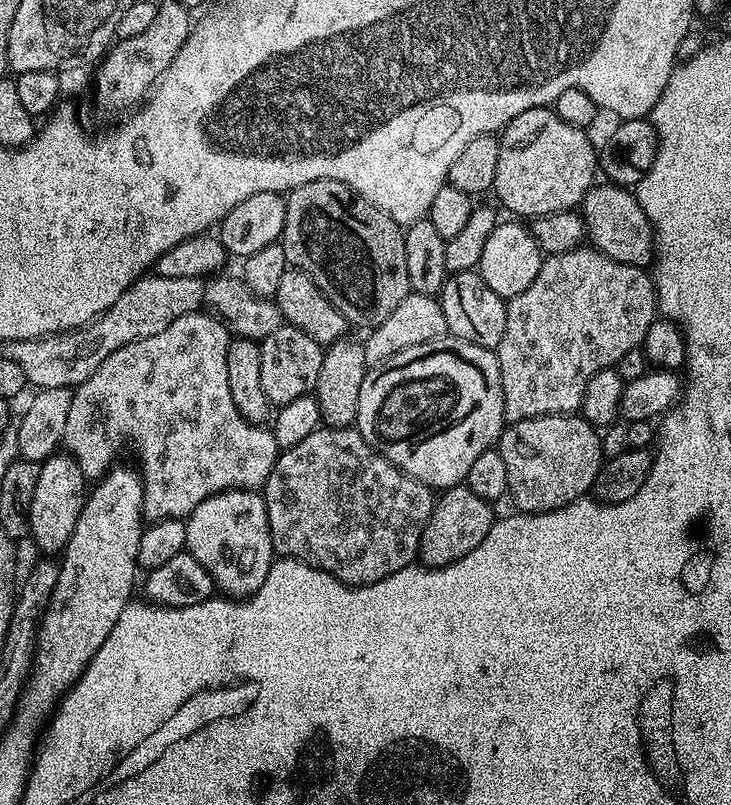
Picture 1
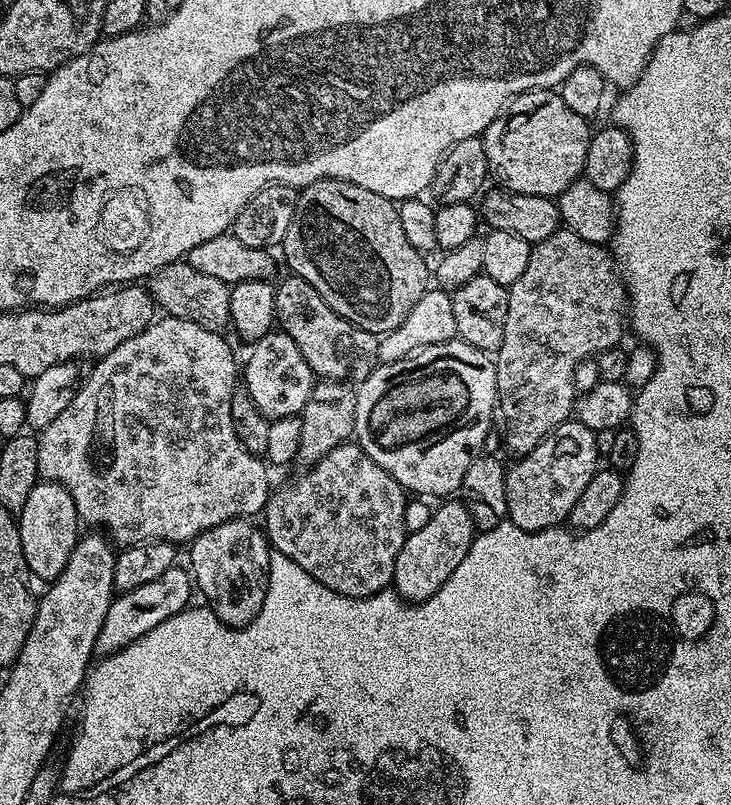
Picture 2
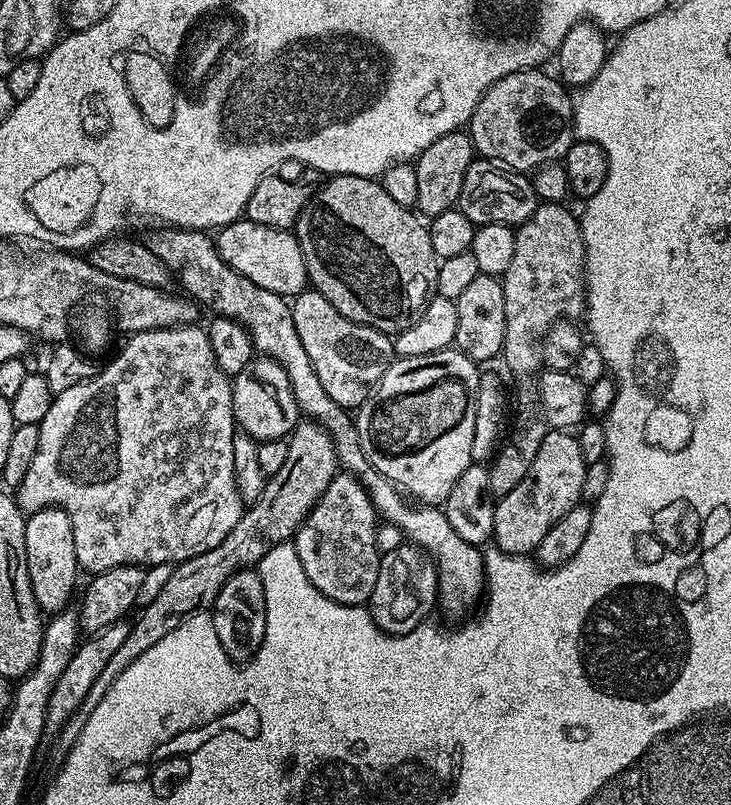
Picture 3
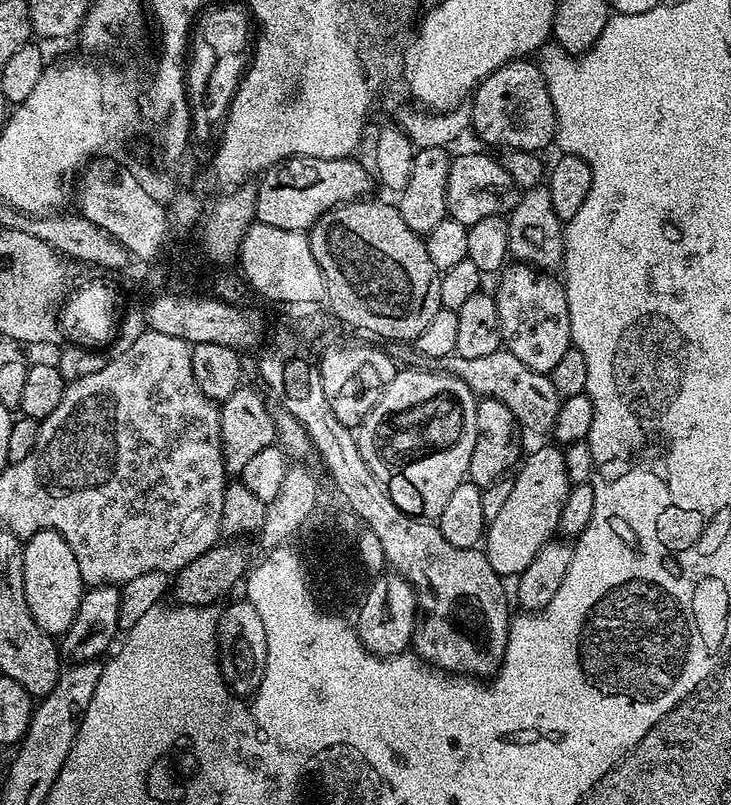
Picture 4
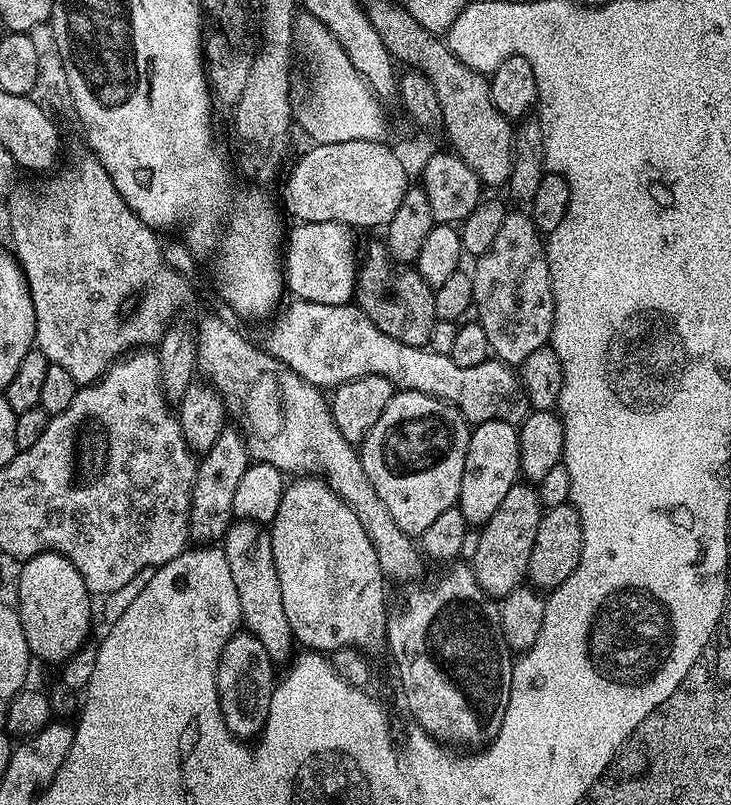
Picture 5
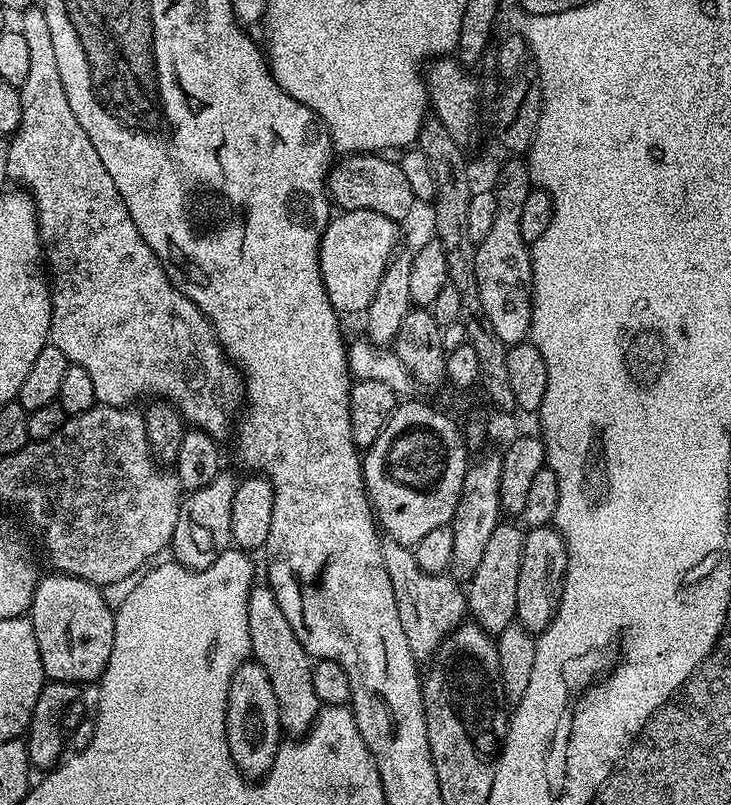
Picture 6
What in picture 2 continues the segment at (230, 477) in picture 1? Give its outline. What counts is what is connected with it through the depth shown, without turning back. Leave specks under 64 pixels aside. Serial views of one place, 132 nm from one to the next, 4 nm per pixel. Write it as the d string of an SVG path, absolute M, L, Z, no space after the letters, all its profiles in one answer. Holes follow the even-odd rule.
M165 315L153 322L146 330L142 330L142 334L134 334L134 338L122 342L122 345L115 347L110 354L101 357L95 363L97 365L89 378L87 375L85 382L77 389L66 410L54 422L50 422L50 426L41 429L38 436L41 477L65 485L74 498L76 515L81 521L85 525L92 524L88 526L107 530L117 545L140 544L143 540L168 540L171 544L184 546L198 534L227 520L259 517L267 506L270 495L269 465L261 457L252 456L250 450L246 450L246 446L238 442L238 434L234 434L234 418L230 414L230 402L238 386L238 364L236 368L236 356L232 353L231 346L223 340L224 338L219 332L211 332L198 326L198 322L186 322L182 318Z

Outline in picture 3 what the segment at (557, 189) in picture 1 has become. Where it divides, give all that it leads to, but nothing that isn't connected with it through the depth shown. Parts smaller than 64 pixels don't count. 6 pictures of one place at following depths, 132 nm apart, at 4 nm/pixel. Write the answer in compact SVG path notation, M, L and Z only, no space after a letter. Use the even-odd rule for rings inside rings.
M544 70L506 74L506 78L494 82L482 94L466 131L472 138L473 149L483 159L516 174L532 174L545 164L563 161L574 142L572 96L552 76L547 76Z

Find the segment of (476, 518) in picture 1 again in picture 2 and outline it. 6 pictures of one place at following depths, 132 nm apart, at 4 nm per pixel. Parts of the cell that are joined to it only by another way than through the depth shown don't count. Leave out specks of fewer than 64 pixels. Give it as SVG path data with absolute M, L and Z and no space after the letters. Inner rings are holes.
M448 498L432 512L432 517L421 528L413 527L398 550L398 562L394 562L391 587L397 596L409 602L430 598L444 585L446 578L454 574L458 562L466 558L468 547L478 535L475 522L466 506L456 498Z

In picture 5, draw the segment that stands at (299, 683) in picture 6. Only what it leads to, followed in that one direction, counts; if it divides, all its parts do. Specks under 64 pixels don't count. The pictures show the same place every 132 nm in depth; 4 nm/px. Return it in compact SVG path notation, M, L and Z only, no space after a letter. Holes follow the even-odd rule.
M236 520L224 535L222 549L226 562L230 562L230 575L234 578L234 586L238 586L243 627L251 636L258 638L258 642L262 642L266 654L270 654L273 665L287 665L294 656L294 641L290 622L286 622L286 610L282 610L282 586L278 586L271 531L263 524Z

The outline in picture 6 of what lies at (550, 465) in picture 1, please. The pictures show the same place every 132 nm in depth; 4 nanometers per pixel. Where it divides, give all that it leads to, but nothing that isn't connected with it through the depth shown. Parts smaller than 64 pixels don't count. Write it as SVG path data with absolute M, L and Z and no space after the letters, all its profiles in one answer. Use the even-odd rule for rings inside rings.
M506 522L498 524L490 537L490 542L487 543L486 550L483 551L482 562L466 584L471 619L493 638L499 636L502 630L509 628L516 620L518 574L526 551L526 532L519 523L517 524Z

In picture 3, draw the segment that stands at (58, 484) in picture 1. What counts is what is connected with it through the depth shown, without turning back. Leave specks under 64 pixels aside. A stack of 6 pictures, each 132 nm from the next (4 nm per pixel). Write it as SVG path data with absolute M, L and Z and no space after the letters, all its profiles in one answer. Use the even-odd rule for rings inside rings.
M43 508L31 513L25 519L26 566L30 574L30 586L38 602L41 613L63 612L72 600L76 588L76 572L80 563L74 550L74 526L70 518L60 508Z

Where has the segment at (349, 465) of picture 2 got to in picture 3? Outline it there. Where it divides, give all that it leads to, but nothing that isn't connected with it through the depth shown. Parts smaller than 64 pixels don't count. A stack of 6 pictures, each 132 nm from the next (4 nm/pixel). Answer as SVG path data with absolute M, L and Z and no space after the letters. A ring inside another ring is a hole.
M341 471L326 486L294 537L298 562L302 562L306 578L326 598L357 606L371 601L382 555L382 548L376 545L376 524L376 507L370 494L360 485L359 478Z

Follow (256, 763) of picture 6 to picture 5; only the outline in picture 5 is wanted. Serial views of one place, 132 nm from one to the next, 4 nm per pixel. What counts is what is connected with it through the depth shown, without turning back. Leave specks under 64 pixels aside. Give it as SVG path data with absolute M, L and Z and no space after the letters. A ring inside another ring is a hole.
M237 630L222 646L221 657L218 658L216 689L220 699L220 713L226 726L237 740L245 742L259 737L266 726L266 718L270 710L270 698L278 679L270 654L266 654L262 642L254 638L247 630Z

